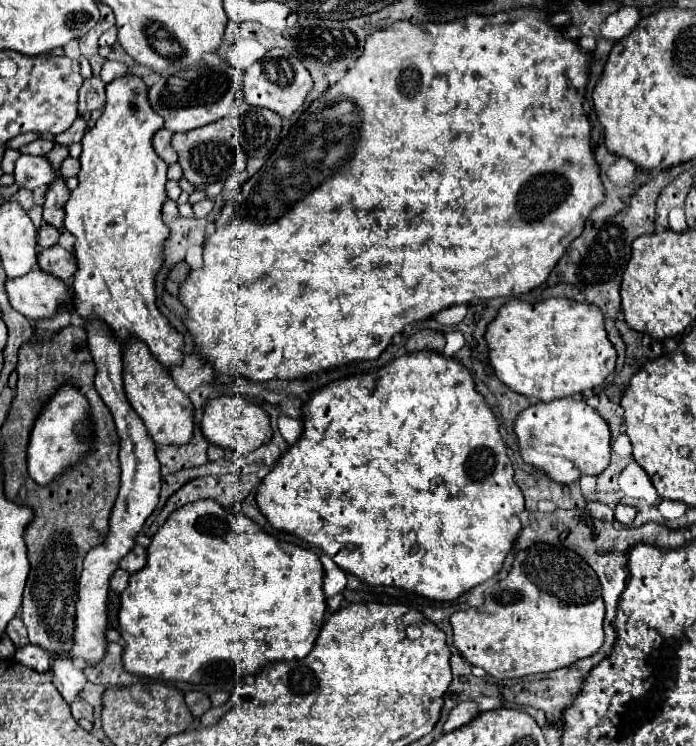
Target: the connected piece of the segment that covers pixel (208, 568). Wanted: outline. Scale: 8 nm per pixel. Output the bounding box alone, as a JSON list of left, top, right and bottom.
[120,502,326,684]

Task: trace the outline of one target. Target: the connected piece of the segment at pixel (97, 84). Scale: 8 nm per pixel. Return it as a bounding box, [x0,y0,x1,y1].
[78,78,106,116]

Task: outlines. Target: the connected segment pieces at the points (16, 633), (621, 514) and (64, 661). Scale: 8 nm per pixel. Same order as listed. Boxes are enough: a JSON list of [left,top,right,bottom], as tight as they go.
[[6,616,28,648],[614,504,636,526],[52,656,86,702]]

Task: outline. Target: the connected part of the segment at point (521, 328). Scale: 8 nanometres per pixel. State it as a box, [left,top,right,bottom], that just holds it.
[484,298,616,402]

